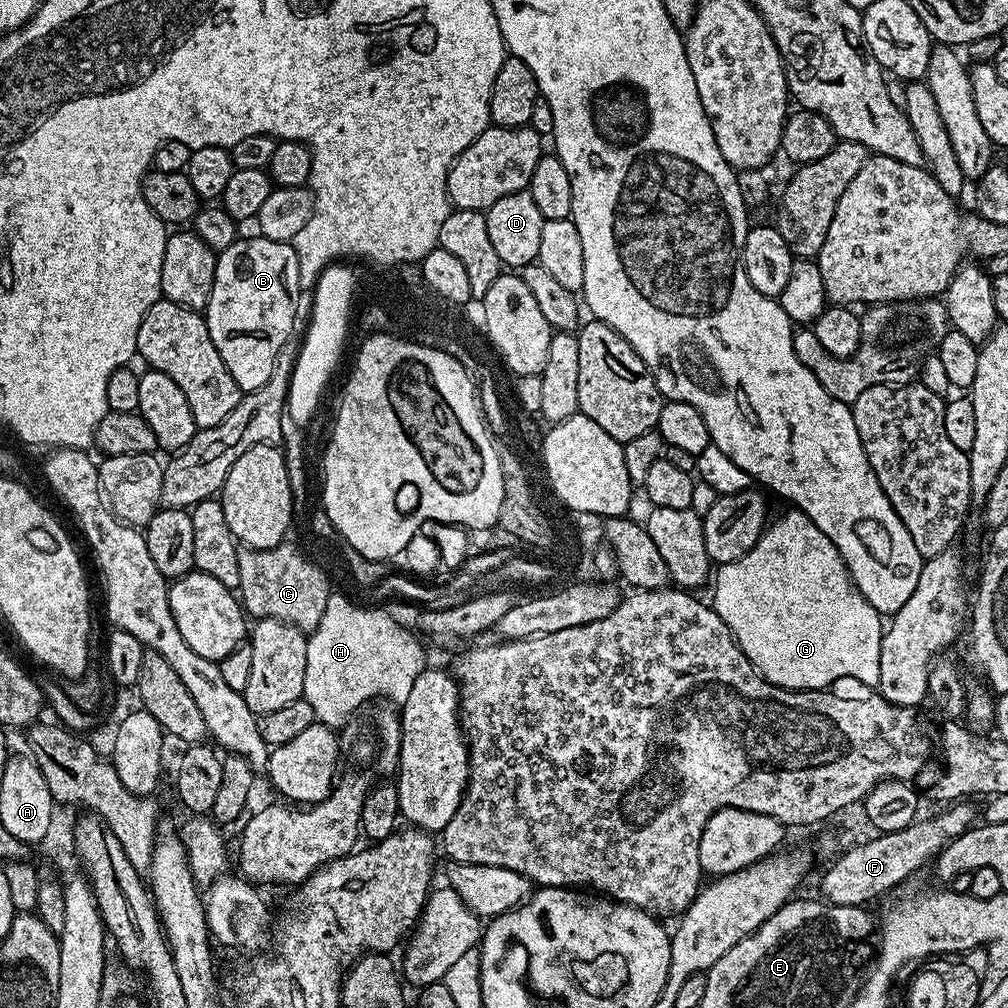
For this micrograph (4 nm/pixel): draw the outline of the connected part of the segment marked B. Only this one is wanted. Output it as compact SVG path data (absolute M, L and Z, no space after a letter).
M259 234L253 240L237 238L225 252L219 253L214 270L214 286L210 290L206 319L210 338L230 370L230 378L239 386L241 393L258 390L274 374L274 366L282 346L293 339L292 327L296 324L296 299L302 296L298 282L298 258L291 243L267 240Z

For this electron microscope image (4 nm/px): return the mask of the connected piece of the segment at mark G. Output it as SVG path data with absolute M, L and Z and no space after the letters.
M788 510L788 513L781 520L774 520L760 533L758 542L749 552L742 554L742 558L738 558L734 562L719 565L714 572L714 584L716 580L714 607L717 614L722 618L722 622L726 622L726 626L732 631L732 637L735 638L736 645L746 654L748 661L753 664L756 671L765 680L783 688L793 688L801 693L805 690L824 690L832 686L835 680L844 680L847 676L852 680L857 680L860 684L878 685L880 640L884 637L885 630L885 625L882 623L882 613L874 610L874 606L870 606L870 602L866 602L866 598L852 583L852 576L848 573L848 568L844 565L844 559L838 554L834 542L830 542L830 538L826 538L826 534L822 534L822 530L818 530L818 526L814 526L814 522L810 522L810 518L805 512Z

